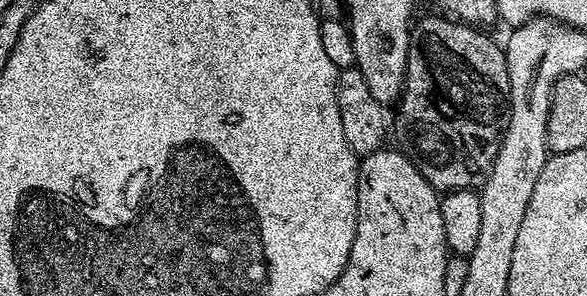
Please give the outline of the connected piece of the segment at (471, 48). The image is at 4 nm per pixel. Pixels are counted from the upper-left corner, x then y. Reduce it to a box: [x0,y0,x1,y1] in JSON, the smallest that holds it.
[393,16,511,194]

